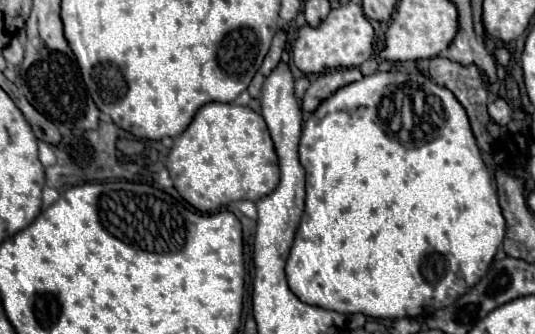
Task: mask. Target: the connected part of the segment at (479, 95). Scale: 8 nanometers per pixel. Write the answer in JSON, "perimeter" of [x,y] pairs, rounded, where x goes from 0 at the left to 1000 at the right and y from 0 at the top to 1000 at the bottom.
{"perimeter":[[[813,171],[802,195],[802,219],[813,249],[839,266],[869,320],[895,440],[914,458],[918,440],[910,440],[907,374],[918,362],[918,350],[910,344],[910,260],[895,207],[888,195],[862,201],[832,171]]]}

